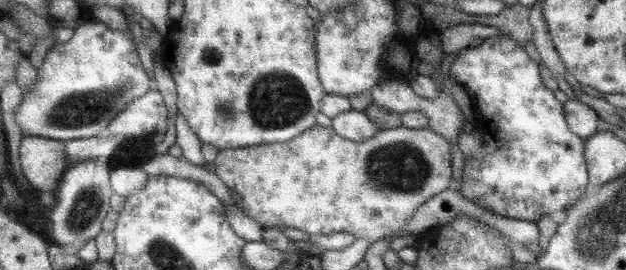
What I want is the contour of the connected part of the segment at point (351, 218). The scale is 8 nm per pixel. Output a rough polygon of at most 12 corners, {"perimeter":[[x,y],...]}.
{"perimeter":[[315,124],[219,150],[243,212],[298,236],[393,238],[452,185],[425,129]]}

